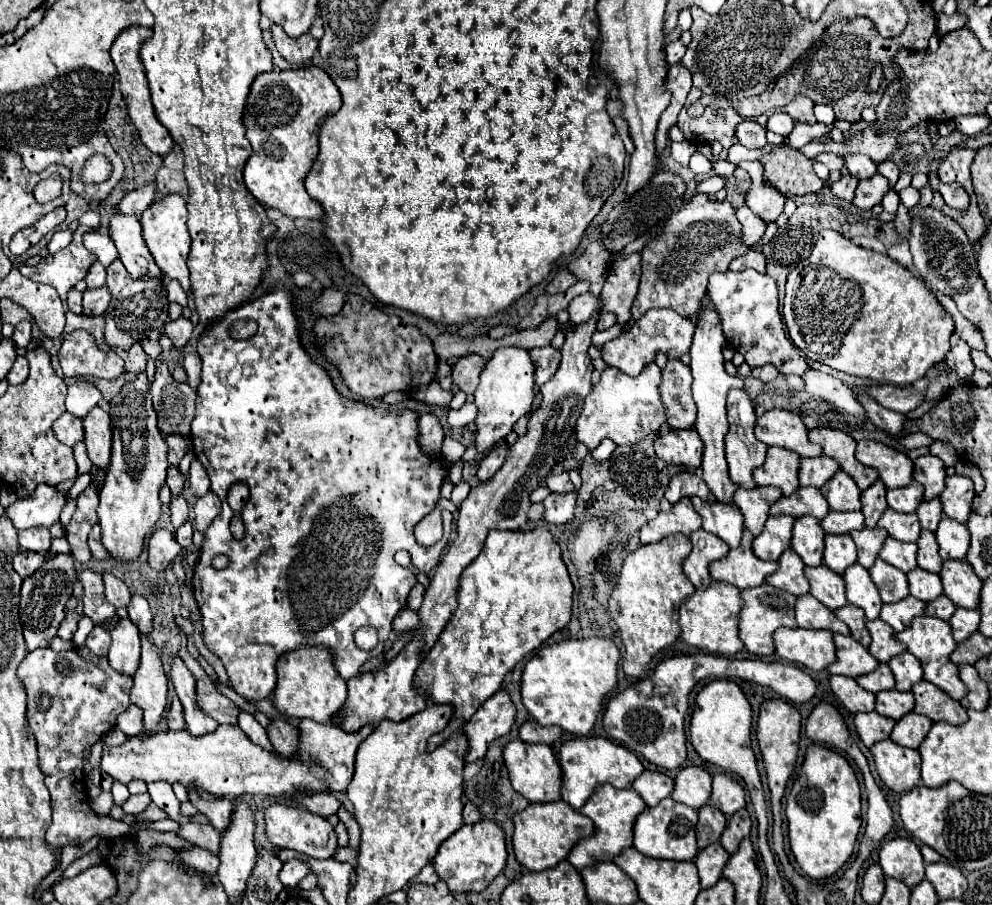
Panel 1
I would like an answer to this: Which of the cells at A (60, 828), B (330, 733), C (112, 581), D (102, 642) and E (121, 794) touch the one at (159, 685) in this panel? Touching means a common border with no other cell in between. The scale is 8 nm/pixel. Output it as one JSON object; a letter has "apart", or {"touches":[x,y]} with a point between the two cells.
{"A":{"touches":[130,690]},"B":{"touches":[147,735]},"C":"apart","D":"apart","E":"apart"}

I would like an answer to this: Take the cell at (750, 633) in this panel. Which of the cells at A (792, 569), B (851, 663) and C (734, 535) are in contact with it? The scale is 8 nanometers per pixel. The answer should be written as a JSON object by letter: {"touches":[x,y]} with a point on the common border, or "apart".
{"A":{"touches":[782,589]},"B":"apart","C":"apart"}

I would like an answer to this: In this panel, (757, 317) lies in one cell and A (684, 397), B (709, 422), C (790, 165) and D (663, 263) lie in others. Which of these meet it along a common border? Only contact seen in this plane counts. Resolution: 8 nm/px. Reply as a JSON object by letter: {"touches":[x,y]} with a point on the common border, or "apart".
{"A":"apart","B":{"touches":[719,316]},"C":"apart","D":{"touches":[711,275]}}

